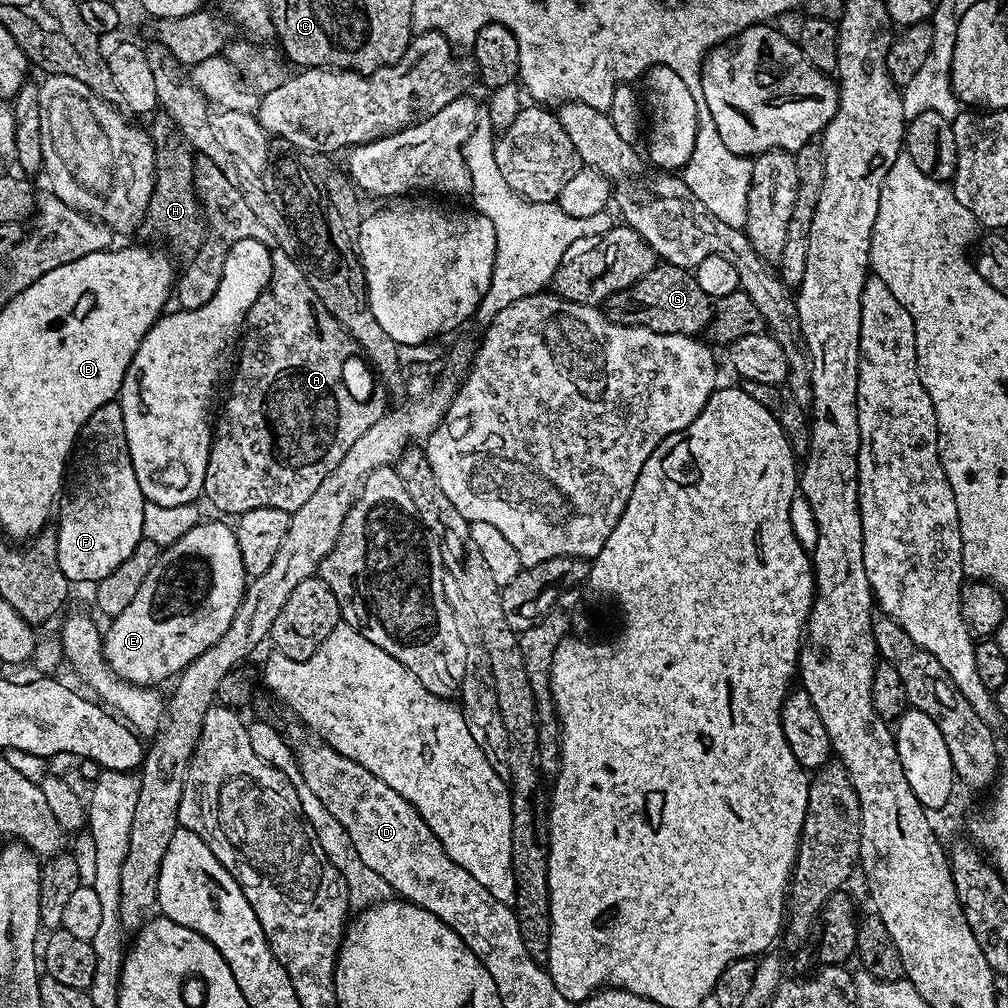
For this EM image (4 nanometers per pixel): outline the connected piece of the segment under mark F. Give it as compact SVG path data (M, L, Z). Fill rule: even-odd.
M119 403L103 404L84 424L82 444L88 447L88 457L80 468L80 477L68 496L64 505L61 503L60 524L55 525L58 538L58 566L62 566L62 574L73 585L95 585L96 581L106 578L117 566L122 566L130 554L134 554L134 546L145 539L144 527L145 499L142 486L138 486L138 478L134 474L134 466L130 462L128 443L126 442L126 422L122 418Z

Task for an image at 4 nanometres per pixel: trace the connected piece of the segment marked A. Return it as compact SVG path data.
M196 171L194 186L208 223L207 235L216 240L212 248L230 250L234 242L254 238L272 251L272 277L258 302L254 302L248 312L242 332L242 347L238 352L240 365L236 368L228 401L220 412L220 421L217 419L214 424L202 496L218 511L229 512L232 518L259 508L273 508L291 514L305 504L318 486L322 486L322 478L326 478L326 474L346 458L346 450L350 450L350 446L354 446L354 442L358 442L358 438L362 438L362 434L366 434L366 430L384 416L389 407L389 397L354 338L340 334L336 341L328 340L328 331L334 328L334 324L322 306L322 298L314 294L303 267L280 248L274 234L258 222L254 210L246 206L246 198L242 198L238 186L230 182L226 174L207 171Z

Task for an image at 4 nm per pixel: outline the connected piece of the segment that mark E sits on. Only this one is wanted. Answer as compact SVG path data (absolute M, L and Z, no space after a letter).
M216 520L209 524L195 524L161 551L158 562L154 562L150 574L146 574L146 582L142 582L142 590L138 590L134 602L130 602L130 606L126 606L126 610L109 623L112 625L108 632L106 628L103 633L104 656L109 666L119 679L128 680L131 684L160 686L163 680L179 677L186 665L194 662L194 658L207 648L212 648L214 642L230 630L230 622L234 622L234 614L238 614L245 587L246 573L235 531Z

